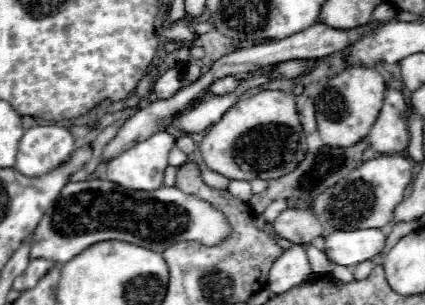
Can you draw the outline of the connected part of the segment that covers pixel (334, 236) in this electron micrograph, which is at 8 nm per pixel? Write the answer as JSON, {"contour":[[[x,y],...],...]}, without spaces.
{"contour":[[[378,228],[370,230],[336,230],[326,236],[326,256],[334,264],[356,266],[376,258],[384,250],[386,234]]]}

